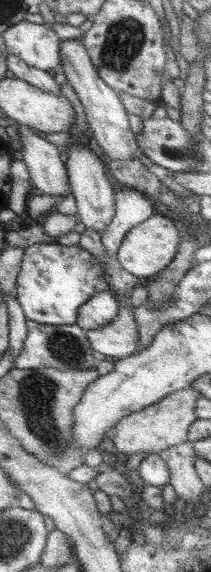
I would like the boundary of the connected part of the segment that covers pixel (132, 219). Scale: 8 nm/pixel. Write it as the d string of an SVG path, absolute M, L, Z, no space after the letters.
M131 188L117 189L113 218L101 235L104 255L95 260L114 258L127 231L147 220L153 215L153 210L151 200L145 194Z

